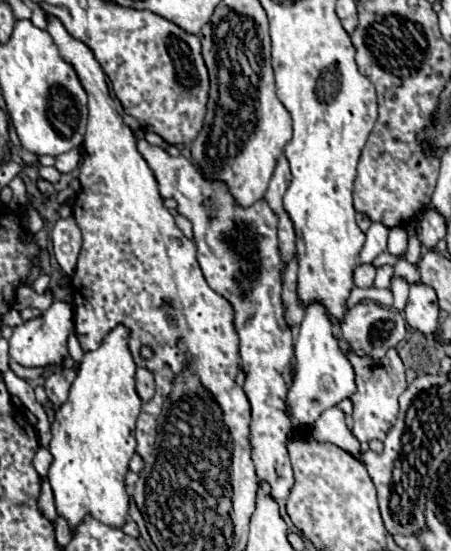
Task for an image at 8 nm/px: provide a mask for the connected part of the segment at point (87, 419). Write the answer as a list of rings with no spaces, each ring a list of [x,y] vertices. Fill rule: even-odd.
[[[118,325],[102,341],[100,349],[84,353],[80,371],[64,405],[56,409],[50,453],[54,457],[48,481],[54,491],[56,511],[70,525],[72,535],[80,521],[92,517],[108,527],[122,529],[128,519],[130,497],[124,477],[136,453],[134,427],[142,401],[134,389],[136,365],[128,349],[128,329]]]

